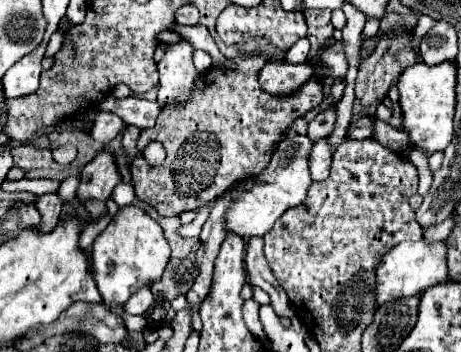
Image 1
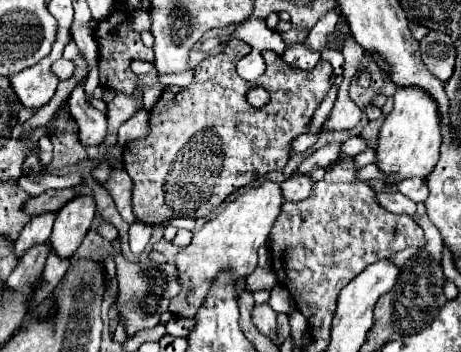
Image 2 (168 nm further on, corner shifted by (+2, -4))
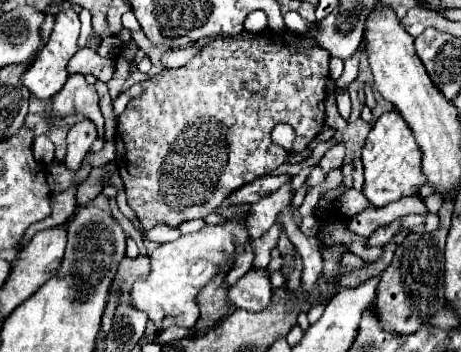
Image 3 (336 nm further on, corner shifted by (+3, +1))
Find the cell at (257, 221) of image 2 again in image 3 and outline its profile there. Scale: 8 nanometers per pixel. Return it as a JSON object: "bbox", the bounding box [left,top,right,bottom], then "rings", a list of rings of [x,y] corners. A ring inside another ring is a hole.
{"bbox":[132,203,252,333],"rings":[[[246,203],[246,211],[242,215],[234,215],[230,219],[224,219],[224,223],[220,225],[204,225],[200,231],[196,233],[190,233],[190,235],[182,235],[180,239],[176,241],[170,241],[170,243],[164,243],[160,245],[150,257],[150,263],[152,263],[152,271],[146,279],[136,279],[136,283],[132,285],[132,301],[138,309],[146,311],[150,315],[150,319],[156,323],[156,333],[164,331],[166,327],[170,325],[178,325],[178,327],[194,327],[194,323],[198,321],[200,317],[200,307],[198,307],[198,293],[214,279],[218,277],[220,273],[228,273],[230,269],[236,267],[236,255],[238,255],[238,247],[240,245],[248,245],[252,241],[250,233],[248,233],[248,217],[252,215],[250,213],[250,203]]]}

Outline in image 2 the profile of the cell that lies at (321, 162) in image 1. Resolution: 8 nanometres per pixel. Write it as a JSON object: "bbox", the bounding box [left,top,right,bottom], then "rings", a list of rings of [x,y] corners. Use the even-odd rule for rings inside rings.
{"bbox":[281,176,313,202],"rings":[[[291,176],[281,184],[281,196],[283,202],[299,202],[305,200],[311,194],[313,182],[309,176]]]}

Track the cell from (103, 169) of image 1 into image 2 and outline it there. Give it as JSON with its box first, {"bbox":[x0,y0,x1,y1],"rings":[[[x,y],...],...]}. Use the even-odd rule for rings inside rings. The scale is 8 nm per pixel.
{"bbox":[47,196,95,258],"rings":[[[77,196],[73,202],[69,202],[69,206],[65,206],[65,210],[59,210],[53,232],[47,240],[51,252],[55,252],[59,258],[71,258],[85,238],[93,216],[95,200],[85,196]]]}

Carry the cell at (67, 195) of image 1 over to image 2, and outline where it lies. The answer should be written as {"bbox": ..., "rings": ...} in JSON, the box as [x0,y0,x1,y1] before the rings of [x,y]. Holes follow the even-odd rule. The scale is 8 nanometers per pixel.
{"bbox":[15,214,55,260],"rings":[[[41,214],[41,216],[33,216],[31,222],[27,224],[27,228],[19,234],[17,244],[15,244],[15,256],[17,260],[35,244],[43,244],[53,228],[55,222],[55,214]]]}

